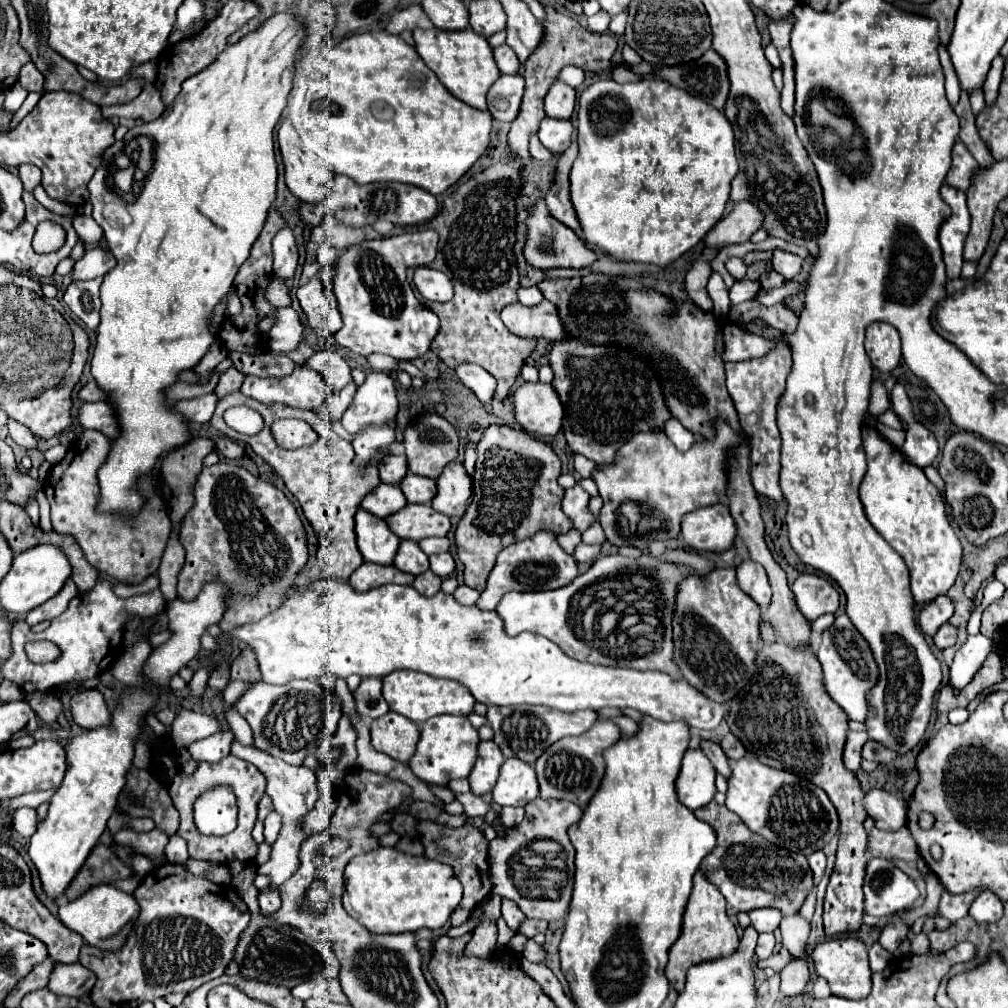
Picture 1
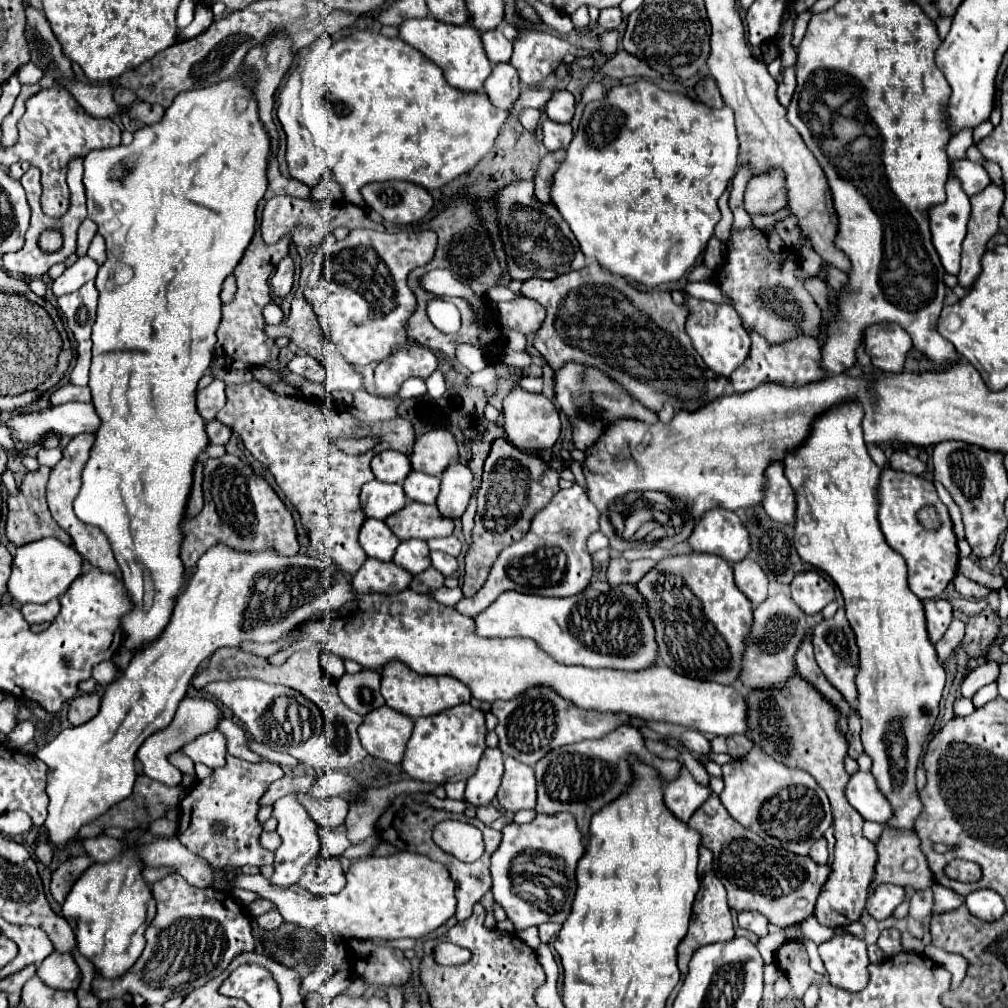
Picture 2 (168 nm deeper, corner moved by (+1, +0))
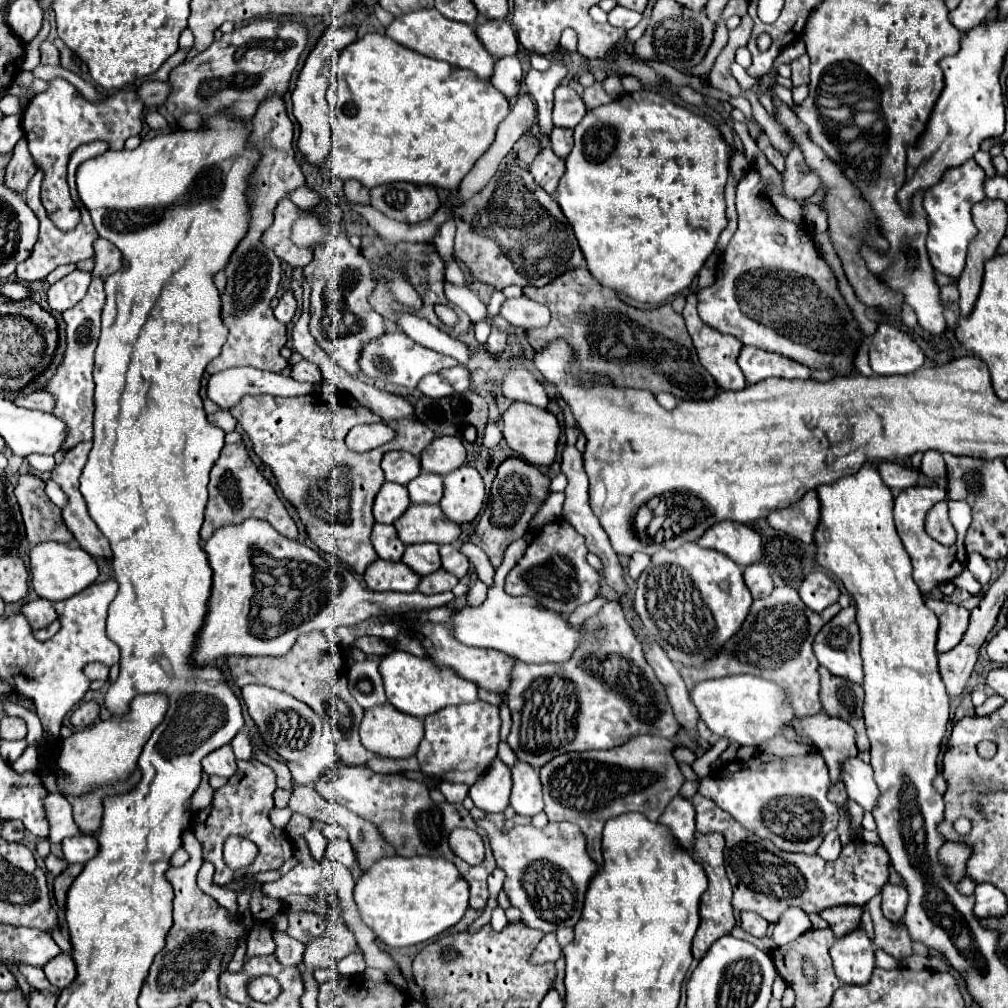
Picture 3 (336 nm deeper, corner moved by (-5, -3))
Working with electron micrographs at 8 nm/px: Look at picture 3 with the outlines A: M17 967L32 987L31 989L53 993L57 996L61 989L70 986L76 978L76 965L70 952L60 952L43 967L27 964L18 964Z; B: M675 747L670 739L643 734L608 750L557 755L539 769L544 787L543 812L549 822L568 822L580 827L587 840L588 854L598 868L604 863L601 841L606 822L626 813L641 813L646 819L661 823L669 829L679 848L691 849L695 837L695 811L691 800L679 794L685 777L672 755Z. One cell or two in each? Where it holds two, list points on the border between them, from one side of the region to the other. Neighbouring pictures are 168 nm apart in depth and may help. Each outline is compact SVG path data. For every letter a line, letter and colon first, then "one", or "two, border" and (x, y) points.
A: two, border (43, 967), (42, 970), (45, 977), (59, 990)
B: two, border (679, 794), (676, 794), (667, 803), (657, 821)

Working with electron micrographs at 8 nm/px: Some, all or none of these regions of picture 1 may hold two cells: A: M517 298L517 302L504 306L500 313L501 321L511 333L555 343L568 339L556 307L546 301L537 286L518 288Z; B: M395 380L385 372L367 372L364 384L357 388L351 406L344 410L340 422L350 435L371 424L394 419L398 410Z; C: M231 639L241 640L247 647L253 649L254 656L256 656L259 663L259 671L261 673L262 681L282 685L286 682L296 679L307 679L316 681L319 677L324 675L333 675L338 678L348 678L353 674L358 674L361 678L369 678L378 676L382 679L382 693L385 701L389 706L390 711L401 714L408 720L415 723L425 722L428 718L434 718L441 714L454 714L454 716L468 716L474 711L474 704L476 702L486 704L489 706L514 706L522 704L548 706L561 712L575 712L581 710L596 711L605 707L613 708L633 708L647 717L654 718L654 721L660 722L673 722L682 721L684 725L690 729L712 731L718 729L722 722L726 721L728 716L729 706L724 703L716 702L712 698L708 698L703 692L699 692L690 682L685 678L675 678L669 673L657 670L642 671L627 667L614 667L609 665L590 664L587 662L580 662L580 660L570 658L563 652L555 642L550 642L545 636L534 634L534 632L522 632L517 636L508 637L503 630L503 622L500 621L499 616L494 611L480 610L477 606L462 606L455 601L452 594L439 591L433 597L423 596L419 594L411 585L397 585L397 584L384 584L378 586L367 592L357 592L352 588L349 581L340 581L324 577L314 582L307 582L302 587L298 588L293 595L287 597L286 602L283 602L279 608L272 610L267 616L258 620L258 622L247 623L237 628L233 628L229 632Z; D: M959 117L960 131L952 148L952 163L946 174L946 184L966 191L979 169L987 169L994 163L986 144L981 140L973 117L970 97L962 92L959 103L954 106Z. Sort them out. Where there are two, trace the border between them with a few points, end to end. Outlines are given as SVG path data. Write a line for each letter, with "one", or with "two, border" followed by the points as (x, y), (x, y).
A: two, border (545, 300), (543, 299), (534, 305), (526, 305), (517, 301)
B: one
C: two, border (382, 679), (391, 670), (402, 668), (455, 679), (467, 688), (476, 701)
D: two, border (957, 140), (965, 146), (980, 168)

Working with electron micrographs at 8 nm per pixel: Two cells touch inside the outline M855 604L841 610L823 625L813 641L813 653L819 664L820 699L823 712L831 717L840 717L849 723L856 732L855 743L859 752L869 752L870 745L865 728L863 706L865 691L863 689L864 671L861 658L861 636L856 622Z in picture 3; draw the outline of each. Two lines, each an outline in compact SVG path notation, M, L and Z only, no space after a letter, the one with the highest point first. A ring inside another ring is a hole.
M854 603L849 607L841 608L837 615L832 617L828 623L825 623L820 632L816 634L813 641L813 653L819 666L824 666L831 674L842 677L844 680L853 681L853 684L863 684L865 674L863 659L861 658L861 636L856 622L856 613Z
M819 666L820 699L823 712L831 717L840 717L856 732L855 743L859 752L869 752L870 745L865 728L863 706L865 691L863 684L853 684L831 674L824 666Z

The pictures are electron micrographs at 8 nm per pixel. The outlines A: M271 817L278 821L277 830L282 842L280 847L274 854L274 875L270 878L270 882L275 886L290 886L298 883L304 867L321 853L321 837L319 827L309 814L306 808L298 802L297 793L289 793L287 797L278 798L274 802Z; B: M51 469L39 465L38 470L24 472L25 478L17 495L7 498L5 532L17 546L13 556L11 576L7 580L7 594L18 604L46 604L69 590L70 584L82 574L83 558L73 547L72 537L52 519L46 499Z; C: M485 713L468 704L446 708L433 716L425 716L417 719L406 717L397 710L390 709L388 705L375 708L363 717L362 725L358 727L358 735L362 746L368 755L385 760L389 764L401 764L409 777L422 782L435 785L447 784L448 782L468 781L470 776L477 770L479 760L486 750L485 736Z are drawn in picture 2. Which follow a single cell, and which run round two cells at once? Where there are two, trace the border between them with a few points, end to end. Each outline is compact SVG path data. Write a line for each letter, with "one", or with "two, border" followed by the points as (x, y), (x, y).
A: one
B: two, border (72, 545), (58, 537), (47, 536), (29, 541), (18, 547)
C: two, border (414, 720), (407, 742), (401, 763)

